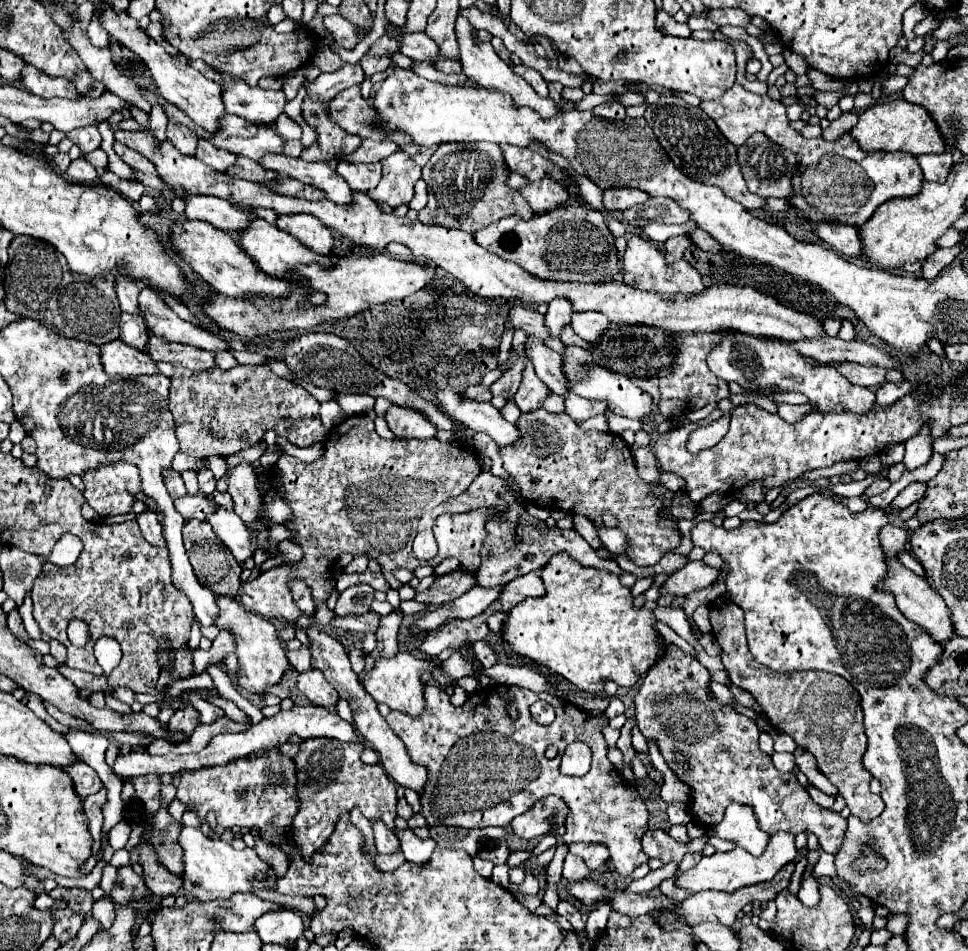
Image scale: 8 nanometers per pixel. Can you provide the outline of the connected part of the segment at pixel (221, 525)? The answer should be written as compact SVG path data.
M219 506L217 512L211 514L211 518L207 518L207 522L213 526L217 538L233 552L239 564L243 564L247 558L253 558L255 548L251 546L251 534L247 532L247 526L235 512L229 512L223 506Z

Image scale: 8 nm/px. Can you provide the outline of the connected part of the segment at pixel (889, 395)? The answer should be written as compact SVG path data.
M909 380L903 382L885 382L881 384L875 394L877 394L877 404L881 406L891 406L895 400L899 400L901 396L905 396L907 392L913 390L913 384Z

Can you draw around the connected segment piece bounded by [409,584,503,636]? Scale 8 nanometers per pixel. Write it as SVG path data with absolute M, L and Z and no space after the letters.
M503 584L493 586L493 588L475 586L469 592L465 592L463 596L441 604L437 610L415 618L409 628L409 636L423 636L433 630L439 630L441 626L445 626L449 622L475 618L475 616L483 614L487 610L487 606L491 606L495 600L499 600L501 592L503 592Z

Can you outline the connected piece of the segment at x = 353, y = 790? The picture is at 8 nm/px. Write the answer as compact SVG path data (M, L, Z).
M311 738L293 758L299 772L297 796L301 800L301 808L293 820L291 838L301 848L305 860L309 860L313 852L325 844L327 836L331 836L339 814L351 812L353 808L359 808L371 822L383 820L389 828L395 828L393 820L397 814L397 786L387 778L379 764L369 766L361 762L359 754L363 748L363 744L343 744L339 740Z

